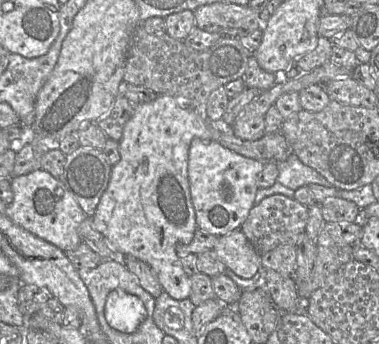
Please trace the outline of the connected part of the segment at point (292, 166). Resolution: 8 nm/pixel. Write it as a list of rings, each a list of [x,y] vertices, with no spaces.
[[[294,153],[286,160],[277,162],[277,165],[279,169],[277,180],[292,190],[311,184],[332,186],[325,177],[315,169],[304,164]]]

